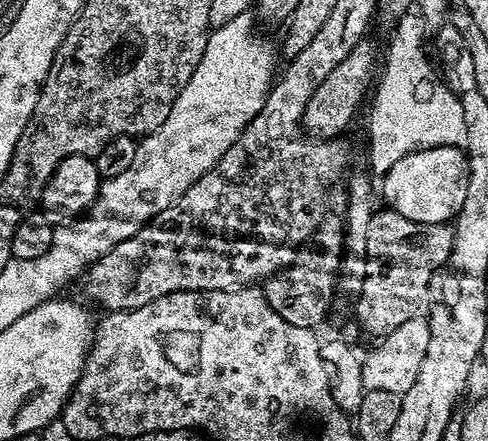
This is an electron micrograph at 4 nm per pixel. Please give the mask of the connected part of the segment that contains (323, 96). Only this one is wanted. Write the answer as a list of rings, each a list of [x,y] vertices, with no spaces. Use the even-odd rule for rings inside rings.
[[[363,38],[356,42],[356,46],[352,46],[352,54],[348,54],[348,58],[344,58],[344,62],[340,62],[340,66],[335,66],[332,74],[328,74],[328,78],[324,78],[320,86],[316,86],[316,94],[308,98],[308,106],[302,115],[302,127],[307,136],[316,140],[336,140],[345,133],[342,131],[353,122],[354,115],[361,110],[365,98],[367,101],[368,91],[376,76],[374,59],[377,56],[379,59],[380,48],[378,52],[377,46],[370,38]]]

